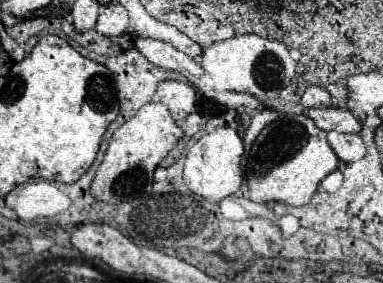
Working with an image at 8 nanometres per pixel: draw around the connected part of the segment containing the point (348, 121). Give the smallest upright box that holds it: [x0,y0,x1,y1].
[307,106,363,134]

